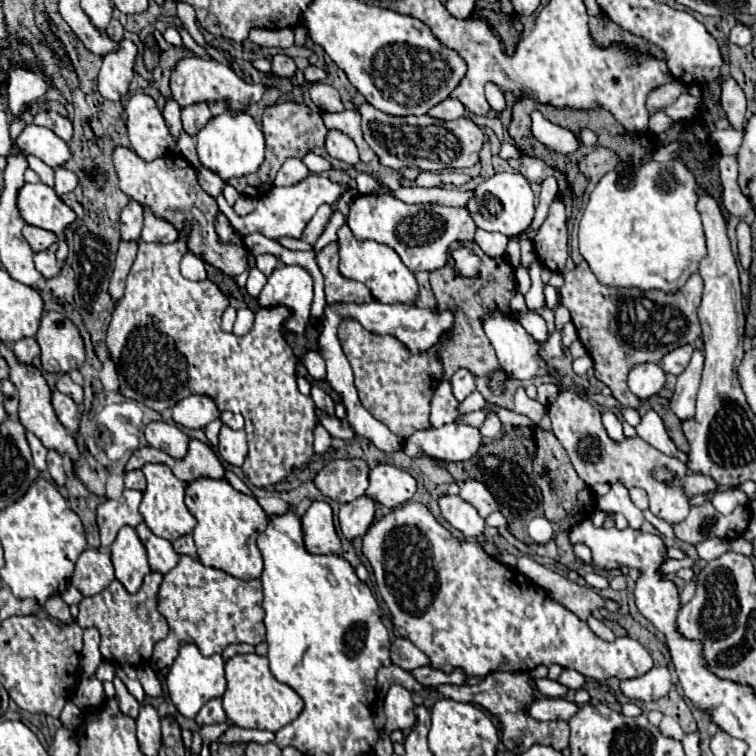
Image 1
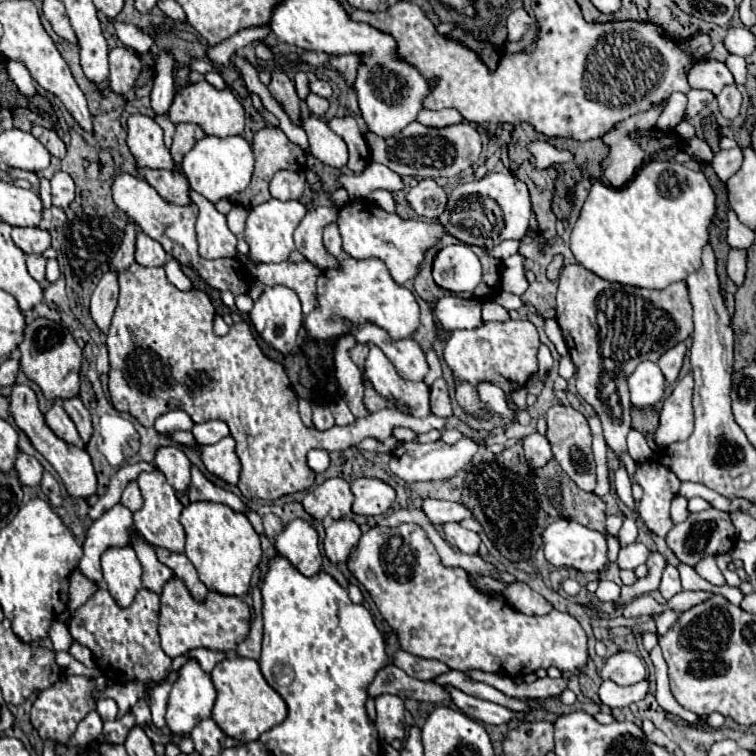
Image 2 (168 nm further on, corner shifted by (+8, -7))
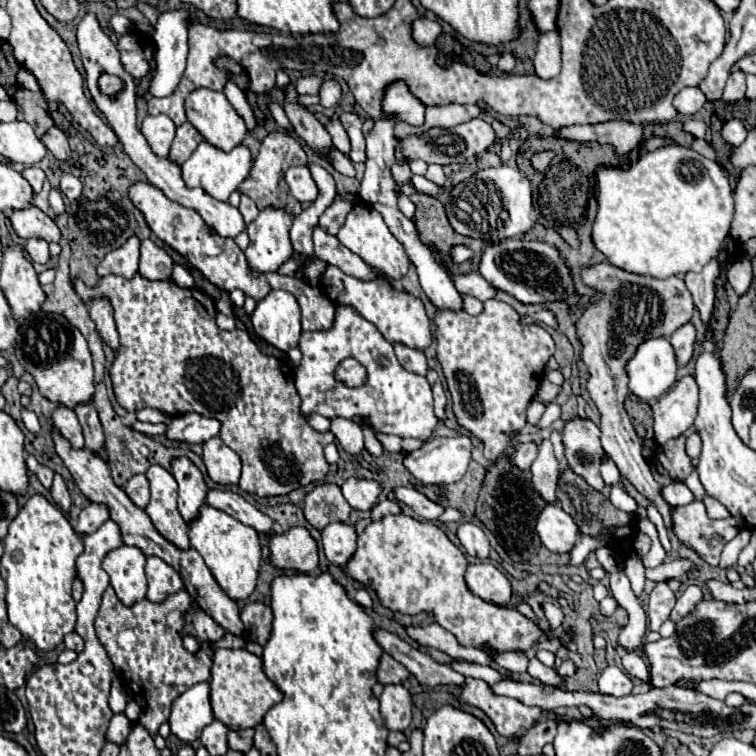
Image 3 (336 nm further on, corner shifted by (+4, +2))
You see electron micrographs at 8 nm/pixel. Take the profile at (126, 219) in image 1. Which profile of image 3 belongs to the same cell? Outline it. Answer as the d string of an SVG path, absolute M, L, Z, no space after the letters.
M131 236L121 248L105 256L105 260L97 268L97 274L99 276L119 274L123 278L133 278L137 274L137 266L139 266L139 238Z

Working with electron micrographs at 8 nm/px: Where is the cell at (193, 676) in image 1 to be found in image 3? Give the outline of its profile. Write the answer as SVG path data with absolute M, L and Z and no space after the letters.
M201 682L191 686L185 694L181 694L171 708L169 724L171 732L183 740L193 742L201 736L201 730L215 720L209 700L209 684Z

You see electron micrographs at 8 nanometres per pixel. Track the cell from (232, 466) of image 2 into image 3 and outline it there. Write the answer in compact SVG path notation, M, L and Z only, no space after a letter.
M213 436L203 444L203 462L207 468L207 474L217 484L237 484L241 474L241 458L237 452L233 452L221 436Z

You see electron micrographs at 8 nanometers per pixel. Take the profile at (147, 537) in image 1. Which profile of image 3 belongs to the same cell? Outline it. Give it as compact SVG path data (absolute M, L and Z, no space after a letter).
M157 556L147 558L145 574L147 574L147 582L149 582L147 598L151 602L161 602L165 596L179 592L183 588L183 580L181 580L179 572Z

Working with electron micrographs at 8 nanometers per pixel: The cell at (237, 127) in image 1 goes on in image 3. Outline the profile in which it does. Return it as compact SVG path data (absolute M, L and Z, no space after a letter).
M203 140L197 146L197 150L181 164L181 170L183 170L183 180L189 188L199 186L205 192L209 192L213 198L217 198L221 202L227 202L229 194L235 192L237 186L249 176L251 166L253 166L253 156L251 156L251 150L245 144L235 146L231 152L223 152L221 148Z

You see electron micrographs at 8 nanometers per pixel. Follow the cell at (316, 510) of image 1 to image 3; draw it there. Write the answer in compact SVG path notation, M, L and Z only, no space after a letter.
M291 526L287 532L271 536L269 548L271 548L269 560L277 568L287 568L287 570L295 570L295 572L313 572L319 568L319 548L317 548L317 542L313 540L311 532L305 526Z

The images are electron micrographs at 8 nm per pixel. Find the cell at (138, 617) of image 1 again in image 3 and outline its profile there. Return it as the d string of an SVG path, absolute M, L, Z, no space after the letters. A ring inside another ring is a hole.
M109 586L103 594L103 602L101 602L101 608L99 608L99 616L95 620L95 632L97 632L97 638L99 642L103 644L103 648L107 650L113 666L115 666L115 672L119 676L119 680L133 692L133 700L141 706L141 718L139 722L149 730L151 736L157 734L159 726L169 718L169 712L171 712L171 704L175 702L175 698L179 698L185 690L189 690L193 684L197 682L207 682L211 678L211 650L209 650L209 642L201 642L201 648L197 654L189 654L185 648L183 648L183 642L181 642L181 626L183 626L183 612L191 606L191 598L187 594L187 590L181 590L181 592L175 592L173 596L167 596L163 602L151 602L147 598L135 602L133 606L125 606L117 596L115 596L115 590ZM123 630L131 630L137 638L137 642L133 642L131 646L127 644L121 644L119 640L119 632Z

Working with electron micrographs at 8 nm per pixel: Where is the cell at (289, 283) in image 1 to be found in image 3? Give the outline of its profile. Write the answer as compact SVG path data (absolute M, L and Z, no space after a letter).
M273 290L251 314L255 332L273 344L275 348L287 352L297 346L301 336L301 308L291 292Z

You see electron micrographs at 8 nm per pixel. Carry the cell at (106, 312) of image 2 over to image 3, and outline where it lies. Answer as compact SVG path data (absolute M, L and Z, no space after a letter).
M97 298L91 302L91 310L89 310L99 336L111 346L117 348L119 346L119 334L117 334L117 326L113 320L113 306L109 304L109 300L105 298Z

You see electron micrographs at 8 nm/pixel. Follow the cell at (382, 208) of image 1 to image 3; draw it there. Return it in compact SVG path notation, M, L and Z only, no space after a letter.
M359 202L353 206L353 210L347 214L347 220L345 220L343 228L339 230L337 238L343 246L347 246L357 256L361 256L371 268L379 270L381 274L385 274L391 280L403 278L411 266L409 256L405 256L403 244L389 232L383 216L375 208L369 208L369 204L365 204L365 202Z

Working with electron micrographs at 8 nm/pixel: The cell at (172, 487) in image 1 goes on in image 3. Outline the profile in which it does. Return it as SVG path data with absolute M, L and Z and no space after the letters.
M153 464L149 466L145 476L151 484L151 502L145 508L147 516L161 536L165 536L177 548L187 550L187 524L177 510L177 482L173 474L163 466Z

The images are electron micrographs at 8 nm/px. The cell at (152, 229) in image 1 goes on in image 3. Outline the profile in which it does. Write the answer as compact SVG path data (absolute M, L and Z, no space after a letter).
M151 238L141 242L141 262L139 262L139 274L149 280L165 280L171 276L173 260L171 256L157 246Z

